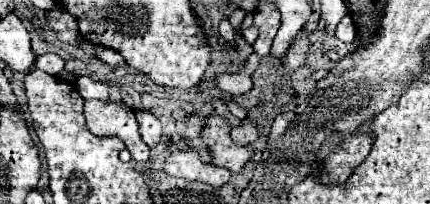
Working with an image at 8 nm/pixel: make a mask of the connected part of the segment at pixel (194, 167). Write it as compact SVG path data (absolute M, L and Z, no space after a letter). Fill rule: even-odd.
M198 149L172 151L162 167L172 177L182 177L186 181L202 181L214 187L220 187L230 179L230 171L226 167L202 161Z

